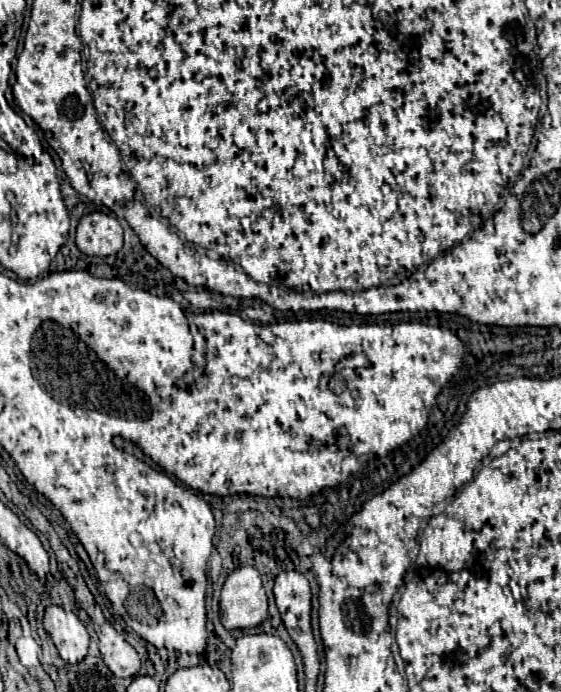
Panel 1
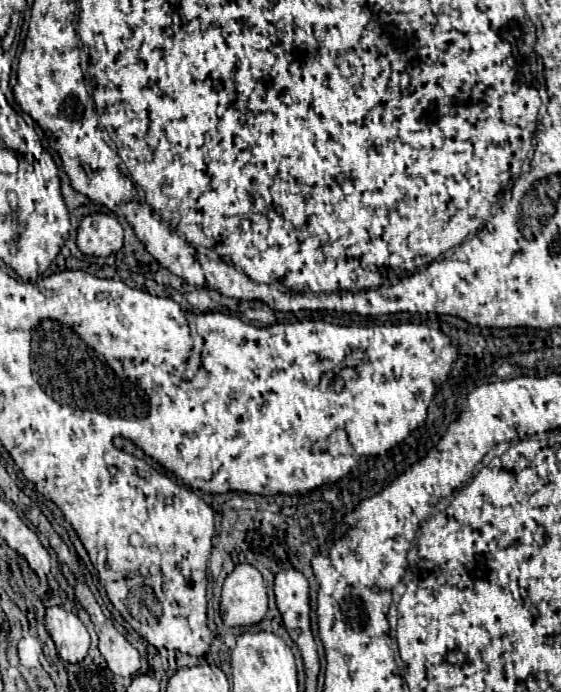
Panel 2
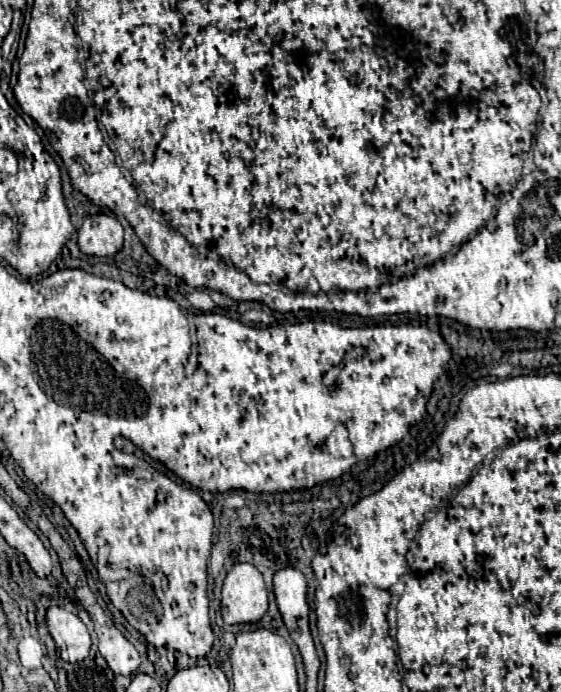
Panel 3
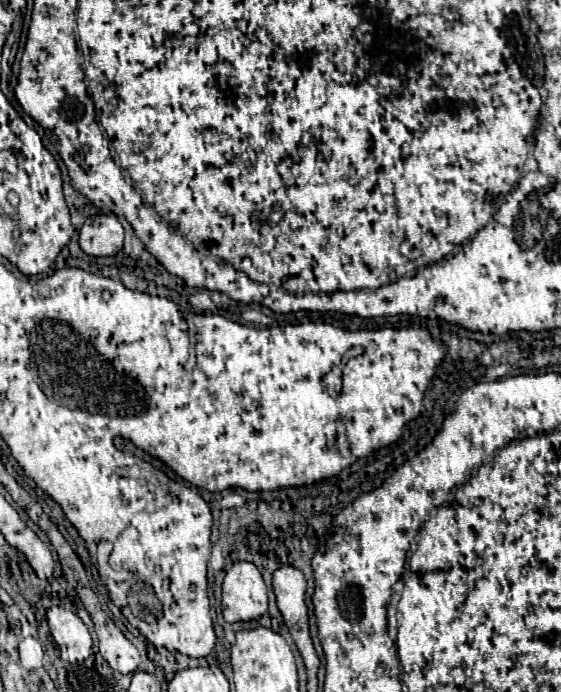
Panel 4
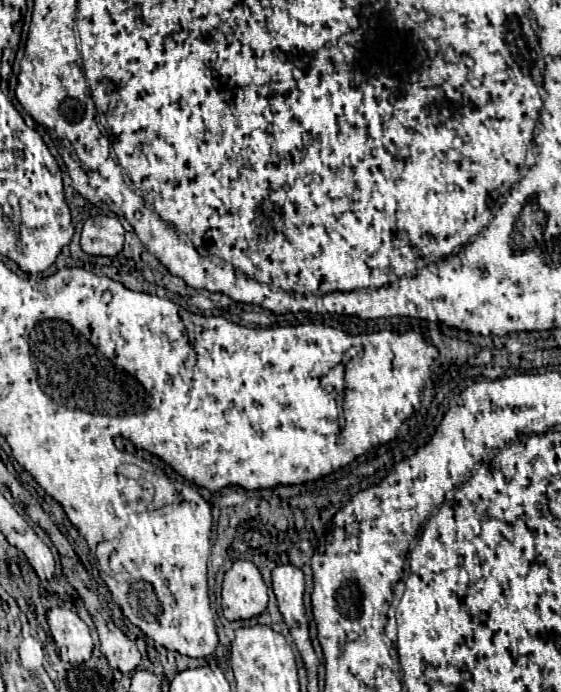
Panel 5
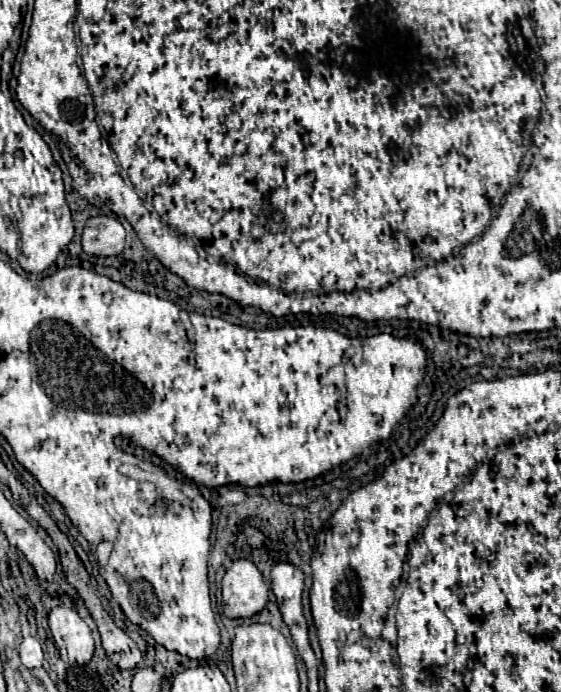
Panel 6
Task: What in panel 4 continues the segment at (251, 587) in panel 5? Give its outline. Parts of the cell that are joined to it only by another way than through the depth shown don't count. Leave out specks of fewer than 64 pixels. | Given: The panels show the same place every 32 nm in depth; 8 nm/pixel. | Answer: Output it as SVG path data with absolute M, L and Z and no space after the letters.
M234 562L222 584L222 614L226 622L260 618L268 610L266 584L260 570L248 562Z

